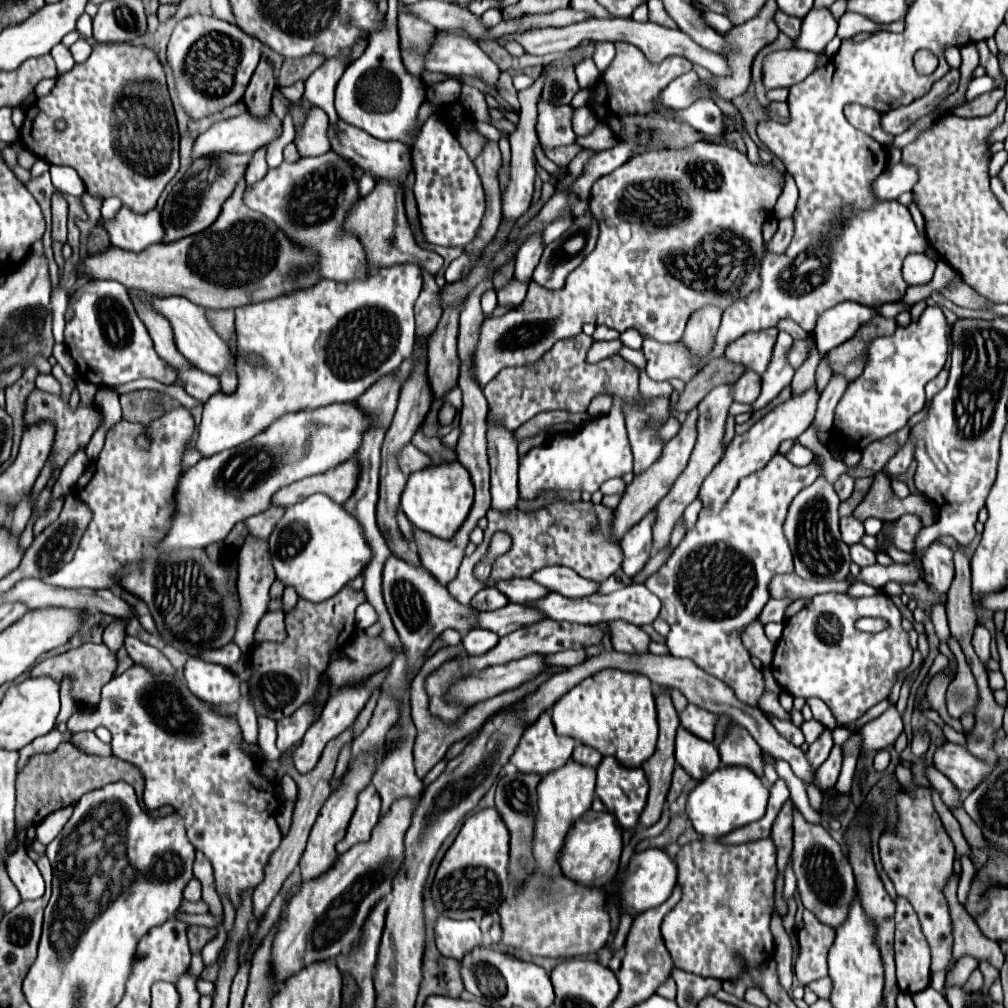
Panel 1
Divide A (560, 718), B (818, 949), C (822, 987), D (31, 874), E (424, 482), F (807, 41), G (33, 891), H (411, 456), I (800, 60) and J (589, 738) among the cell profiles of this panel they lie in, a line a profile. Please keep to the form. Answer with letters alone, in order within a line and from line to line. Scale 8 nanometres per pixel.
A J
B
C
D G
E
F
H
I

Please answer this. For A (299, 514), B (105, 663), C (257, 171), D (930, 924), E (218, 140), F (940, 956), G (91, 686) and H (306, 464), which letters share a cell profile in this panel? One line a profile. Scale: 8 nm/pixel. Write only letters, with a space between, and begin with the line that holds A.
A
B G
C
D F
E
H

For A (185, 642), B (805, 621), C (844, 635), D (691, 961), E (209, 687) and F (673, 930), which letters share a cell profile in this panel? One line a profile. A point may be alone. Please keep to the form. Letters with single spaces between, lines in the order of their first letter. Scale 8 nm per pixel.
A
B C
D F
E

